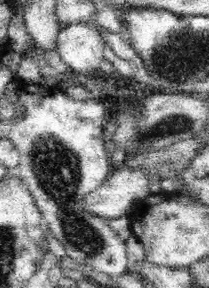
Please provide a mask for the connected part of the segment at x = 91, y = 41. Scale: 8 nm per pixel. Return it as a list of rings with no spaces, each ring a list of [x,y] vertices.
[[[84,22],[66,25],[55,45],[55,53],[59,54],[63,65],[76,73],[99,68],[106,48],[102,33]]]

